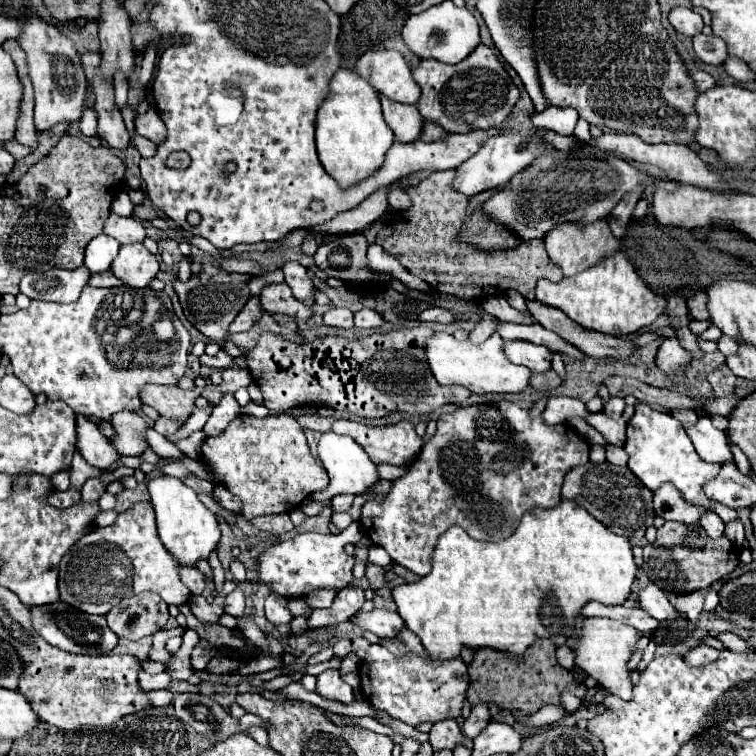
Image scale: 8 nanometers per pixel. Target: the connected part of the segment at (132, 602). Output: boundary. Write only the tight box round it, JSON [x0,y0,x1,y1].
[106,593,168,639]

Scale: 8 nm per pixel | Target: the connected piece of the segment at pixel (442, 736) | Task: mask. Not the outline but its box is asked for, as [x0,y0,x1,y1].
[428,719,462,751]

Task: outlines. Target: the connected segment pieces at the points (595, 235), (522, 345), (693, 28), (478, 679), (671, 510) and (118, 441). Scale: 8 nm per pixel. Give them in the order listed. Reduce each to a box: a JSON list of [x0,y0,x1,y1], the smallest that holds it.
[[546,219,620,277],[504,341,550,373],[668,5,704,37],[466,639,586,713],[654,485,708,523],[110,411,148,457]]

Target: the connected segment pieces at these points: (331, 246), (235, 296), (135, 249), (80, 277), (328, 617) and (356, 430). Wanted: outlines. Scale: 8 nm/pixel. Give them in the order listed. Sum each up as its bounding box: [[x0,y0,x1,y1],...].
[[314,235,392,281],[172,261,250,357],[110,243,160,287],[20,265,92,303],[306,587,364,629],[332,419,422,465]]

